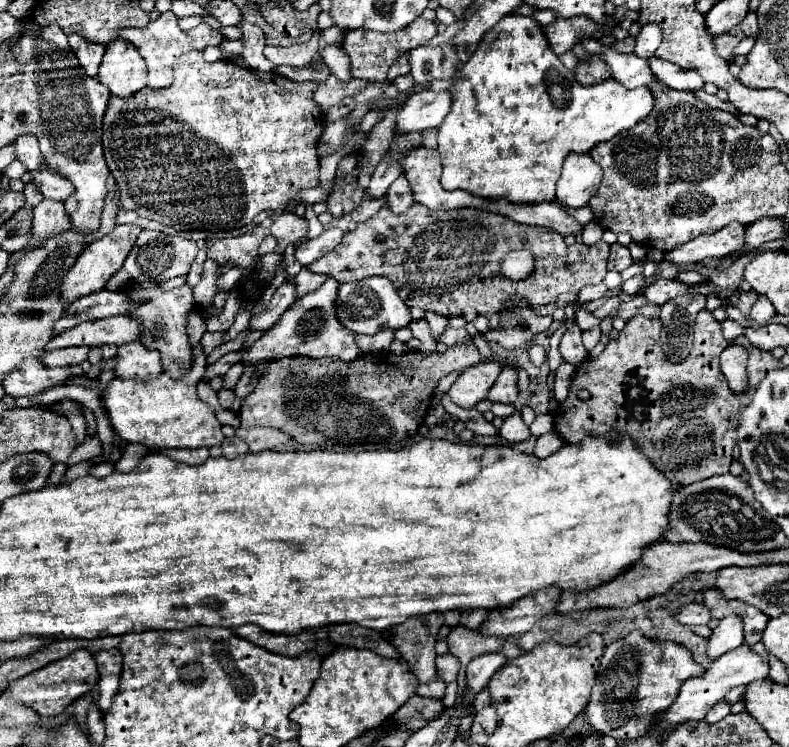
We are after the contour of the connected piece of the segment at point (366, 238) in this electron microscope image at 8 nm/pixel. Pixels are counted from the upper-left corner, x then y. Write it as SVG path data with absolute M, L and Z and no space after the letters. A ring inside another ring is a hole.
M384 202L384 206L372 220L358 224L354 232L346 232L338 248L330 250L326 256L316 260L308 268L312 272L324 272L336 278L338 282L354 282L366 276L382 274L390 278L390 282L408 306L418 306L422 310L430 310L442 316L462 316L468 318L468 322L472 322L478 314L496 314L502 308L502 302L512 294L512 290L524 296L542 316L556 308L564 308L566 304L574 304L578 292L584 286L600 284L604 280L608 272L608 252L610 246L606 246L606 242L598 242L594 246L576 242L572 246L566 246L558 232L554 234L548 228L518 224L510 218L492 212L482 212L474 208L430 210L416 202L404 214L394 214L390 212L390 208L386 208ZM514 250L530 250L534 254L534 272L526 280L510 280L500 272L502 258Z

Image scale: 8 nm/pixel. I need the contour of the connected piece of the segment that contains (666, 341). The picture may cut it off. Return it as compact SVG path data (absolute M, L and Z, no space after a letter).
M686 294L668 300L662 306L662 350L672 364L678 364L688 356L692 348L692 326L696 314L706 306L706 296Z

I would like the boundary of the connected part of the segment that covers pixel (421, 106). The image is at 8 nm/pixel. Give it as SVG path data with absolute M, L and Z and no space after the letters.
M422 90L410 94L396 114L396 134L412 134L428 128L436 128L450 110L450 92Z

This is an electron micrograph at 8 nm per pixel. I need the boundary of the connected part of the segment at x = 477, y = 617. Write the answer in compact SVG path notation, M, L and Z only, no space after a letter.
M482 610L482 612L462 612L460 624L466 624L468 628L476 630L478 626L482 626L482 620L486 620L486 616L488 616L486 610Z

